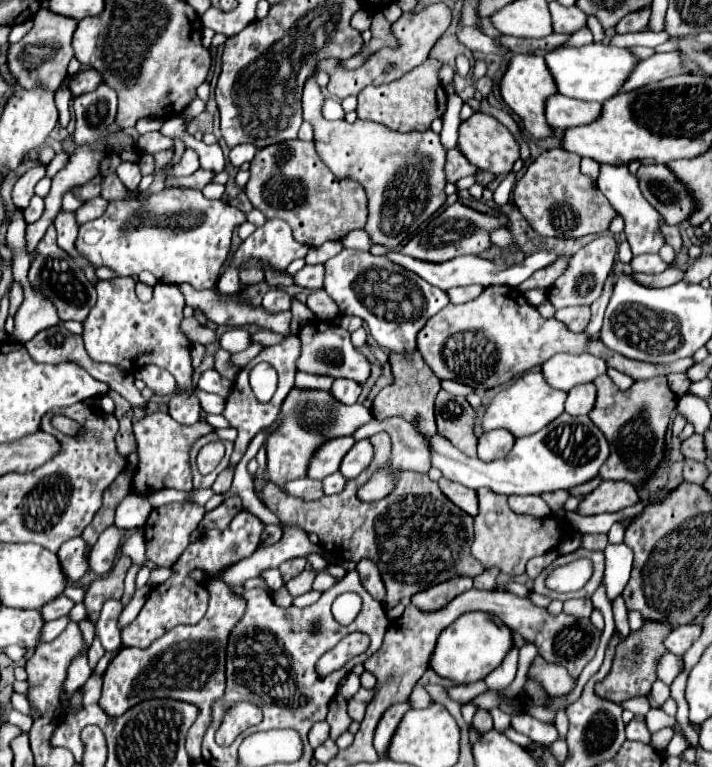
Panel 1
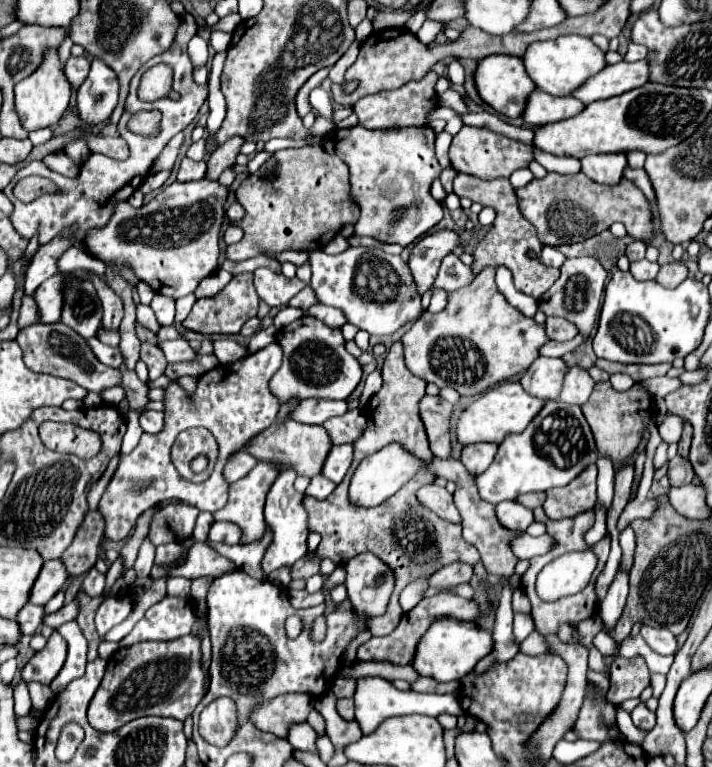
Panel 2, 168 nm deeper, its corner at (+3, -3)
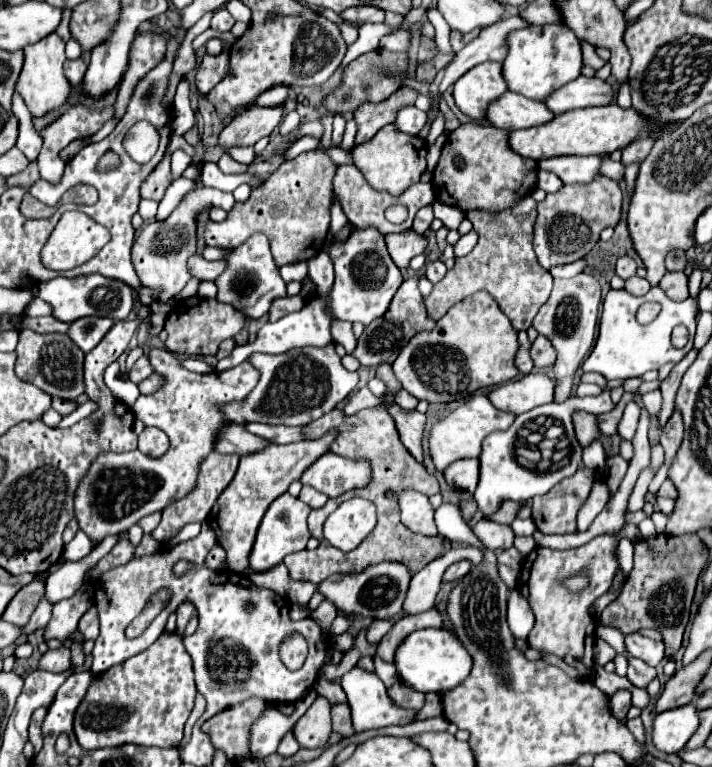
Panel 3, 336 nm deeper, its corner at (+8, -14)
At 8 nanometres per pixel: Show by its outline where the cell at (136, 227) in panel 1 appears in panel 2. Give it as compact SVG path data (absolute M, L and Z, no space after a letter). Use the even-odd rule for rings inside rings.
M200 179L200 181L188 181L188 183L170 183L166 185L152 201L148 201L142 207L132 207L128 201L120 201L114 207L114 215L110 217L110 221L100 227L100 229L90 229L84 237L84 249L88 255L102 259L108 263L108 269L104 273L106 283L112 287L112 291L119 295L122 299L124 307L124 319L120 323L122 329L122 341L120 341L120 351L124 357L124 365L128 371L134 371L138 359L140 359L141 341L136 337L136 305L133 302L132 292L133 286L130 281L126 281L116 269L122 267L130 267L132 273L138 277L138 281L146 281L152 285L154 291L168 295L168 297L184 297L196 291L196 287L200 285L200 281L204 277L210 277L216 269L218 269L218 257L220 257L220 231L222 225L226 221L226 211L224 211L224 203L226 203L226 195L228 189L222 187L218 181L208 181L208 179Z

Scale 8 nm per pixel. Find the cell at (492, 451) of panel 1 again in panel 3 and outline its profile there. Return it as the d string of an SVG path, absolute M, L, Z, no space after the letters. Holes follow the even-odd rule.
M477 458L457 460L445 468L443 476L449 486L465 492L475 492L479 480L479 460Z

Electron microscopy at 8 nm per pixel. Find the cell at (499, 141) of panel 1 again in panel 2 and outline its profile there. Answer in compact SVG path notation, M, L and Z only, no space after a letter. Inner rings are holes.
M464 125L452 139L450 145L450 163L458 173L470 173L480 179L510 177L512 171L526 167L532 161L532 149L528 145L516 143L504 135L498 135L486 127Z

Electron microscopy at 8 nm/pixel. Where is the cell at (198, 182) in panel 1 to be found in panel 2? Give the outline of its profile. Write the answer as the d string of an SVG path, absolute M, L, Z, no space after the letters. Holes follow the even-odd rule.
M232 137L232 139L228 139L226 143L222 143L222 145L210 155L210 159L208 159L206 179L216 181L216 179L220 177L220 173L222 173L226 167L234 165L236 155L238 155L242 143L244 143L244 139L240 139L240 137Z

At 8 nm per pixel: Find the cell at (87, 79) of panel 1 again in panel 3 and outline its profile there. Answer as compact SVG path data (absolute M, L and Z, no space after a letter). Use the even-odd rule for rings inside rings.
M77 58L77 60L67 60L67 62L65 62L65 76L67 76L67 80L69 80L73 86L77 86L77 84L83 80L85 70L87 70L87 64L85 64L81 58Z

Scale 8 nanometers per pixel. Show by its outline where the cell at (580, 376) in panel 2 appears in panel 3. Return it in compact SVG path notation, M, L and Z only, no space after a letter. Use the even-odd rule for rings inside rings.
M579 274L569 280L557 278L553 282L553 292L551 292L549 300L541 306L539 314L533 320L533 328L539 334L543 334L545 338L549 338L551 346L557 352L557 360L553 364L553 372L557 378L557 386L555 386L557 402L563 402L569 398L569 394L573 390L573 376L579 370L585 356L591 352L599 304L601 304L601 286L593 276Z

